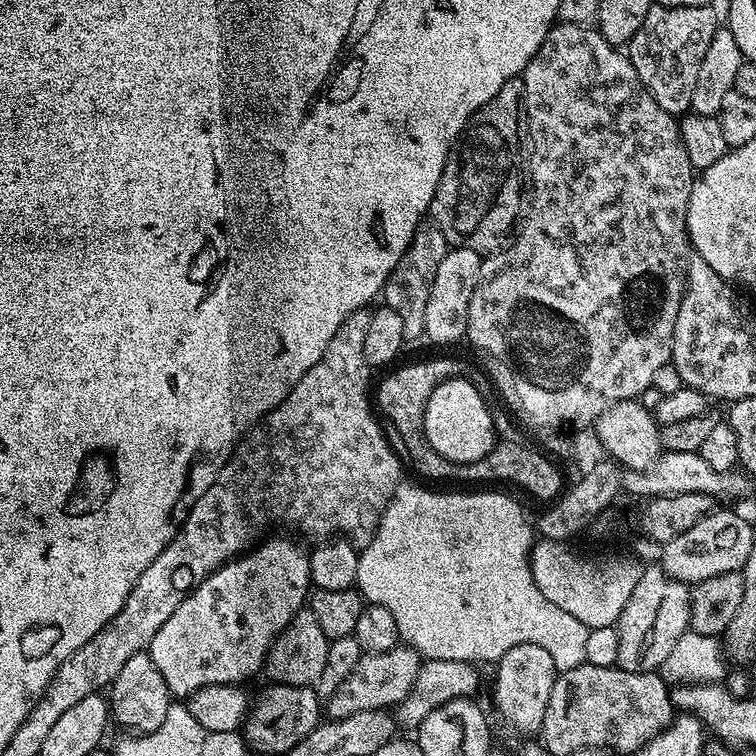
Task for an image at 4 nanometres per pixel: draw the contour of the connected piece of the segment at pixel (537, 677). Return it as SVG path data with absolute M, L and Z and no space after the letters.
M523 644L506 650L495 668L496 685L492 688L492 696L496 699L496 708L504 715L505 722L516 732L539 733L546 718L550 690L558 675L554 658L550 658L550 654L542 650L542 646Z

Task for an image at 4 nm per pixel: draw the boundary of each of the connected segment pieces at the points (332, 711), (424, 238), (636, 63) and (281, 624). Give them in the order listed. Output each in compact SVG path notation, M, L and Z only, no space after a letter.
M397 646L385 652L363 653L350 678L346 678L346 682L336 691L335 696L327 701L327 719L341 720L350 718L350 714L358 714L362 710L388 710L401 704L414 686L421 663L420 653L407 646Z
M421 222L414 230L414 238L410 238L410 246L406 246L406 254L394 266L390 278L384 283L382 293L383 307L394 310L394 314L402 317L402 334L405 341L421 339L426 326L426 302L430 299L430 286L434 286L434 274L438 274L438 265L450 251L446 234L431 222Z
M653 3L642 26L638 26L638 34L626 45L626 55L642 86L671 116L679 117L692 107L698 69L718 27L714 8L667 8Z
M261 539L251 550L235 560L229 560L217 572L211 572L185 596L178 610L162 622L149 642L146 651L152 657L154 666L158 666L158 674L166 678L166 686L173 697L187 698L202 686L211 684L240 684L247 676L254 675L256 671L259 673L272 648L272 641L305 607L313 587L309 553L292 540L268 539Z

